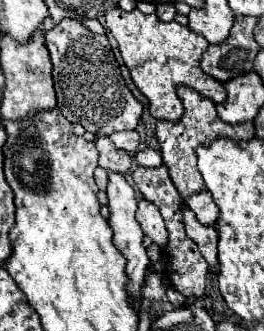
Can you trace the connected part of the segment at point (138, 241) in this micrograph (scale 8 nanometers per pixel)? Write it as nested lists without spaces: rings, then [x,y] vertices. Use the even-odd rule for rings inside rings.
[[[110,172],[110,180],[108,180],[108,208],[110,208],[110,228],[114,232],[114,246],[126,256],[126,278],[130,280],[130,296],[134,296],[134,308],[140,308],[140,300],[142,300],[142,284],[144,284],[144,276],[146,276],[146,266],[148,266],[148,254],[142,246],[142,228],[136,222],[134,214],[136,214],[136,194],[132,190],[132,186],[128,184],[128,180],[122,174]]]

